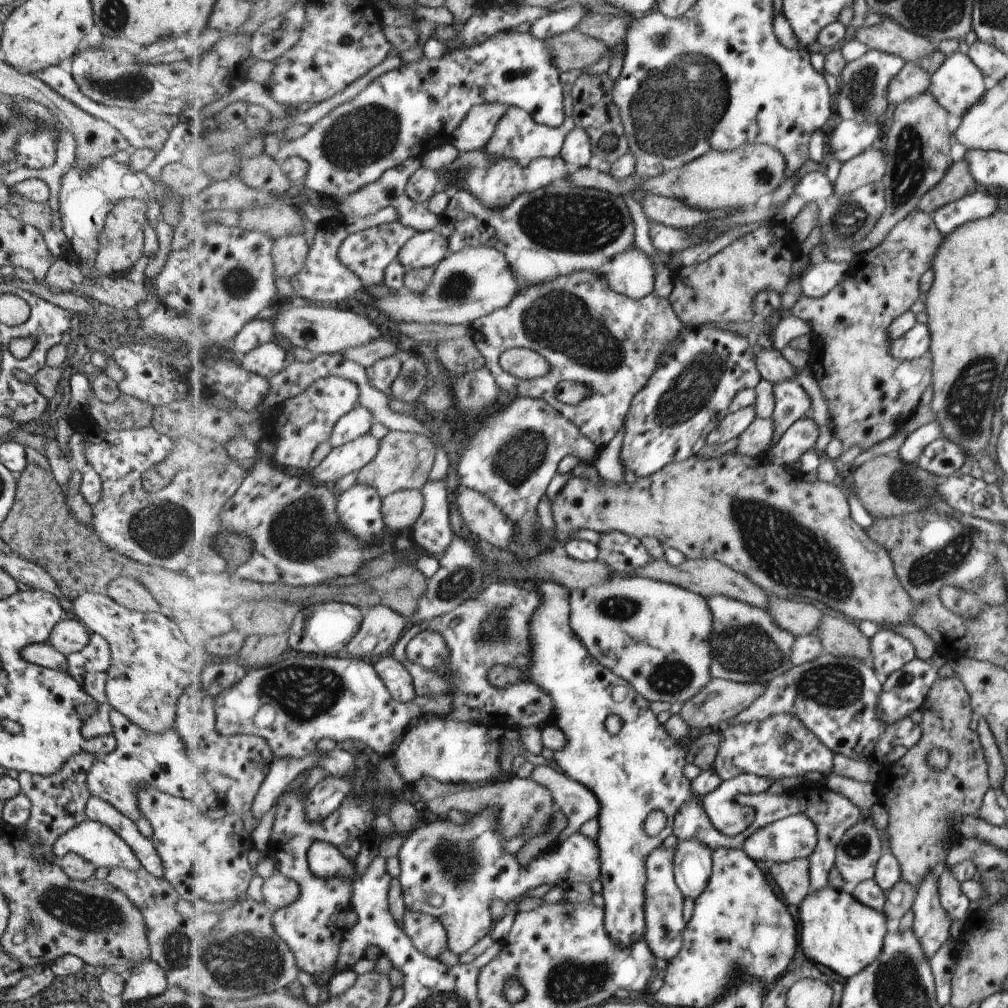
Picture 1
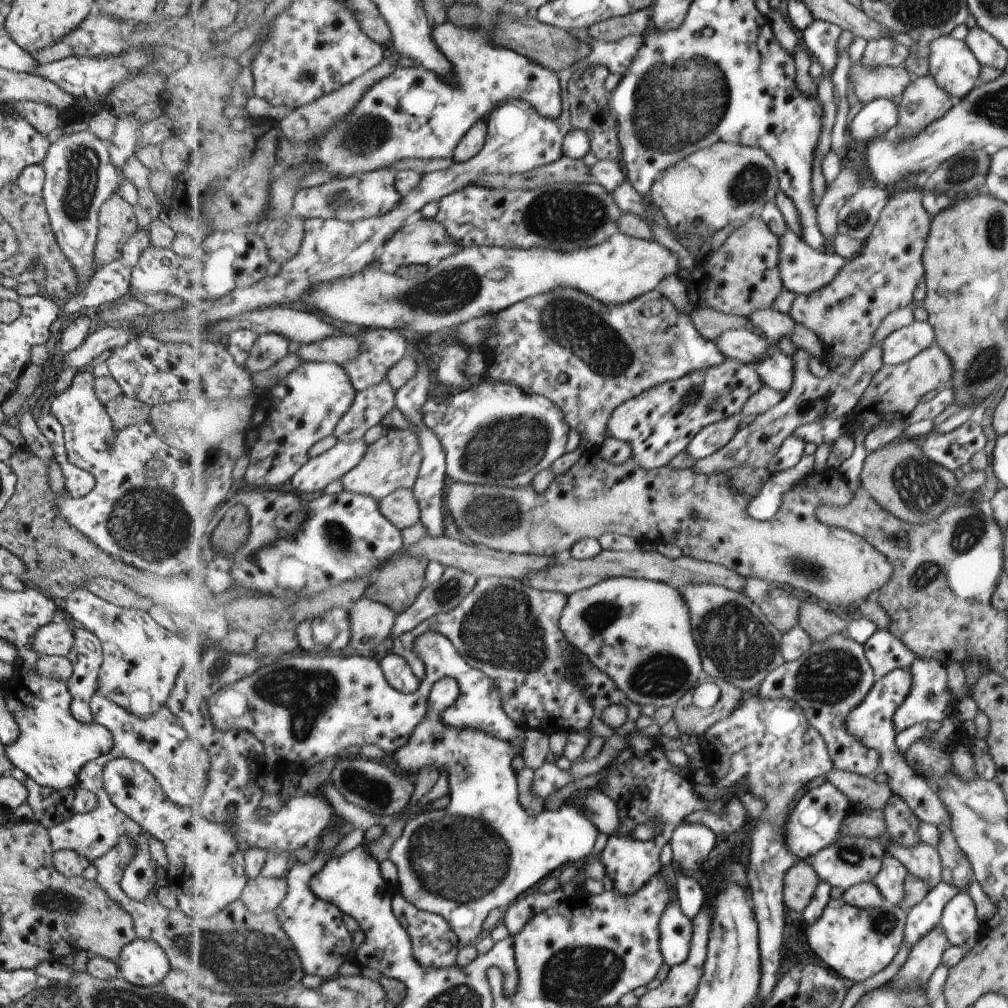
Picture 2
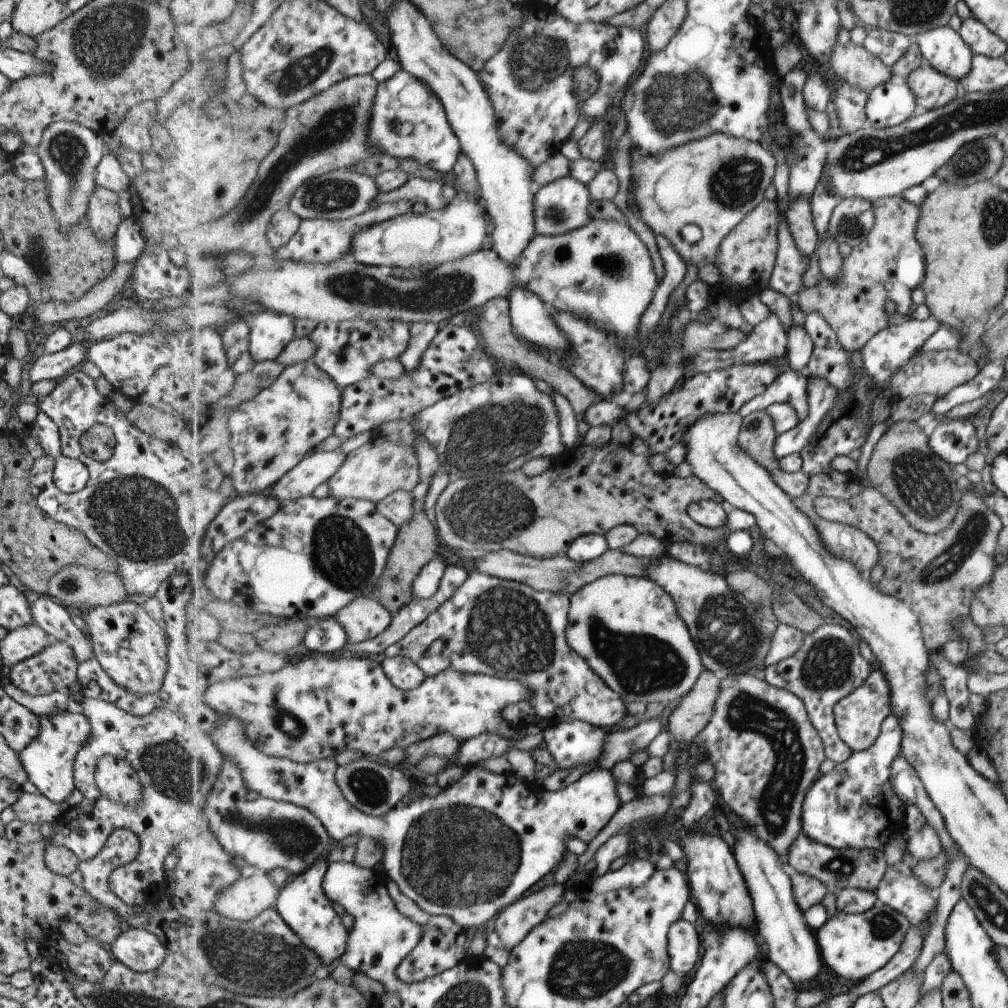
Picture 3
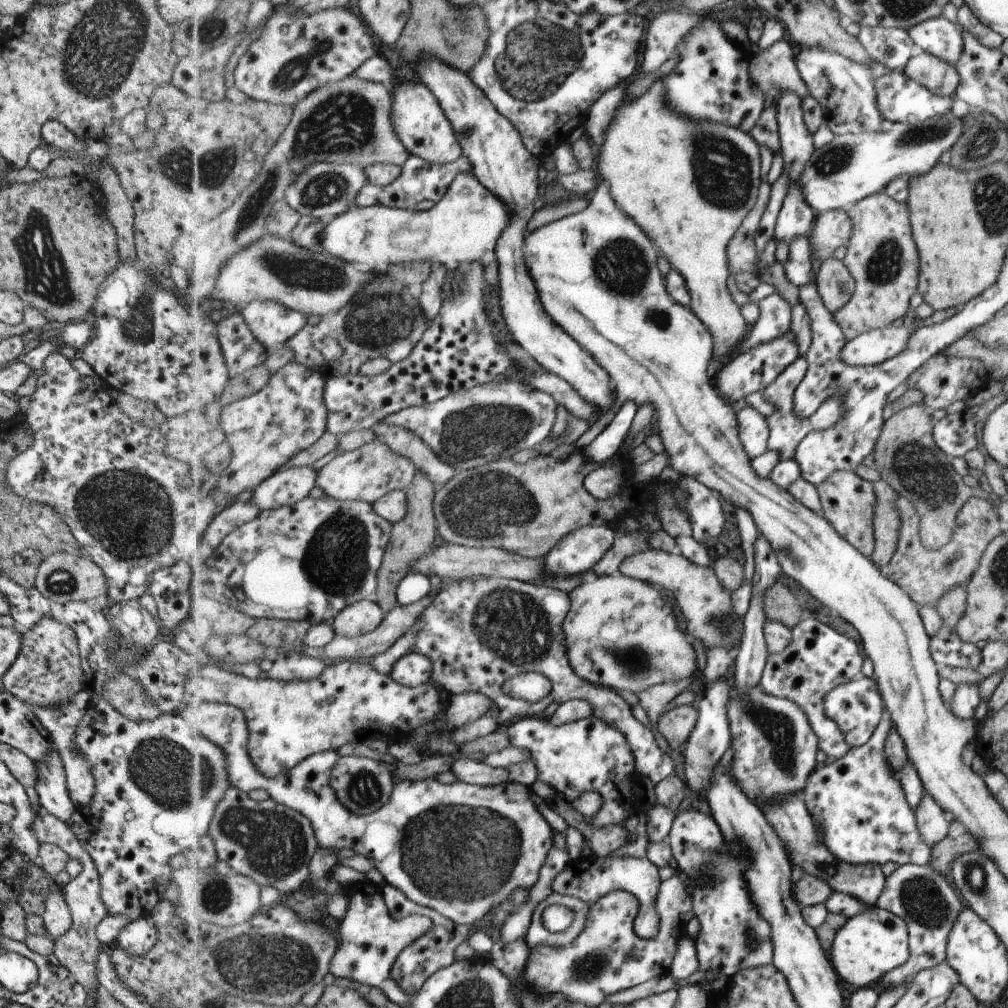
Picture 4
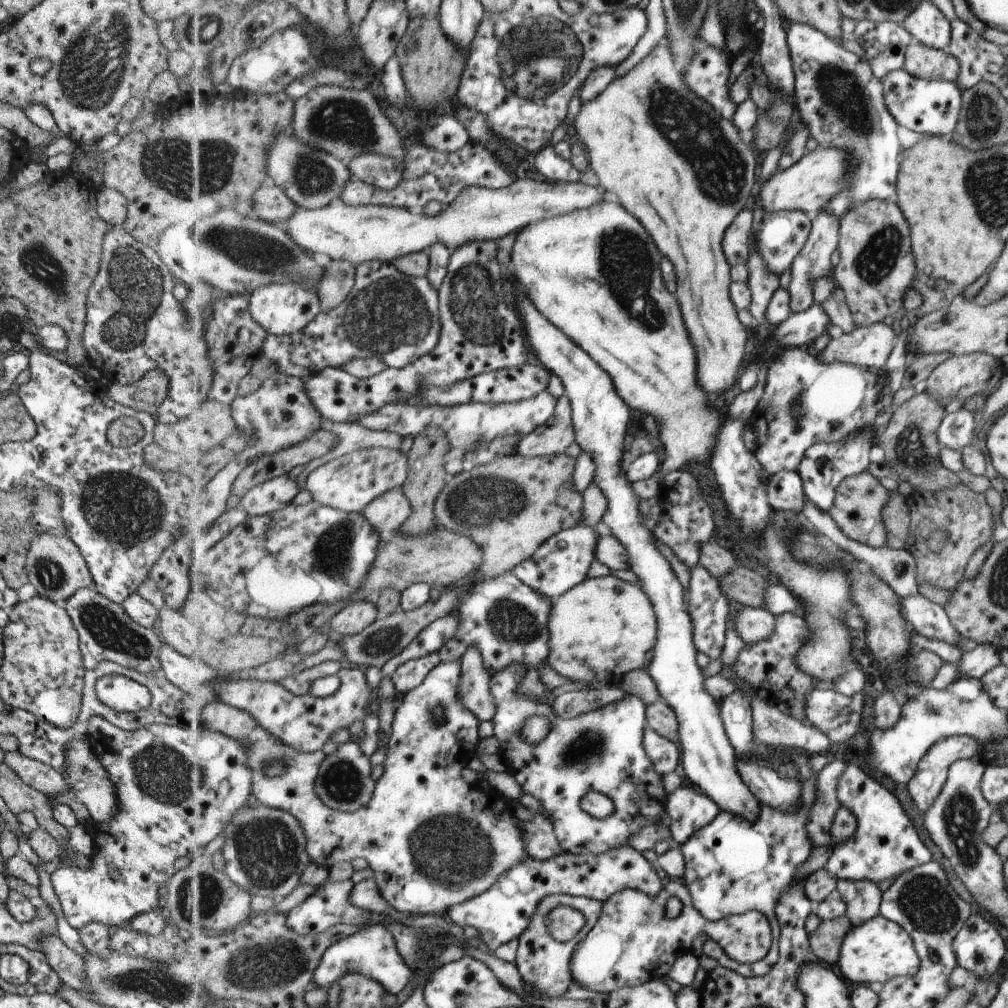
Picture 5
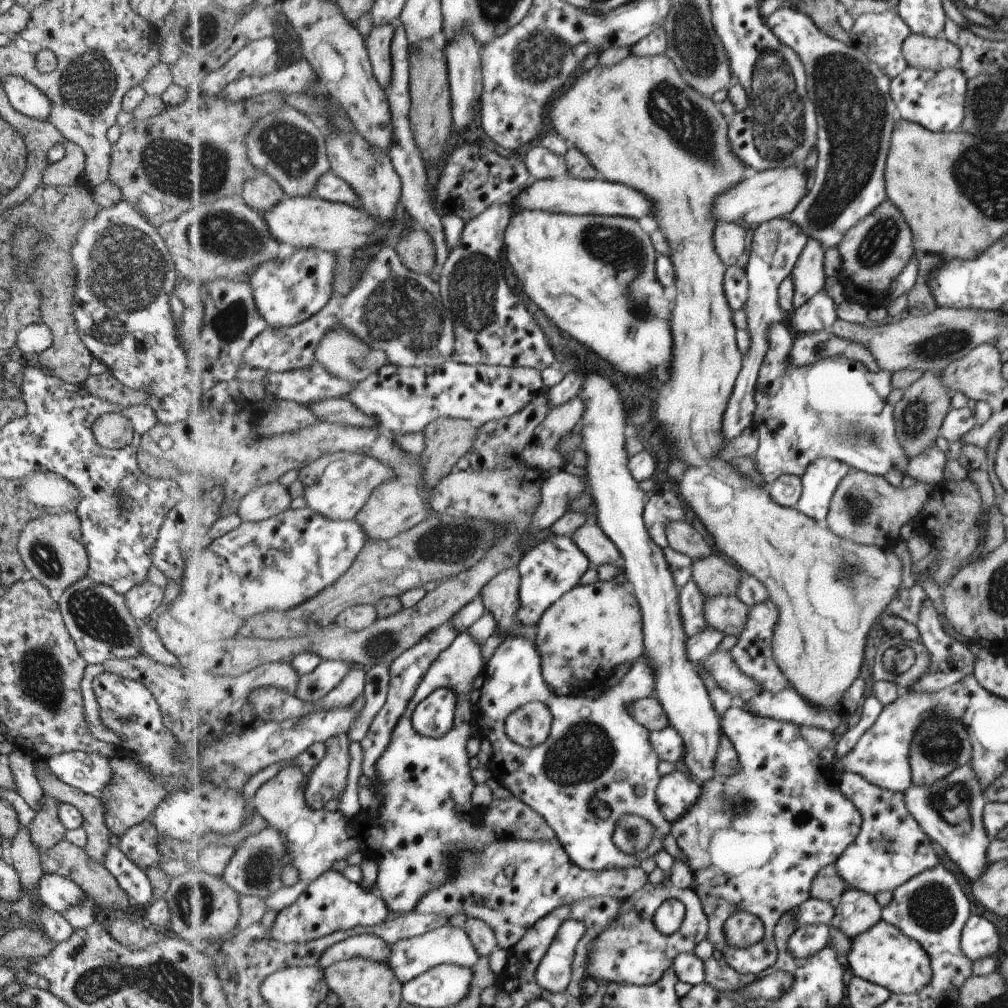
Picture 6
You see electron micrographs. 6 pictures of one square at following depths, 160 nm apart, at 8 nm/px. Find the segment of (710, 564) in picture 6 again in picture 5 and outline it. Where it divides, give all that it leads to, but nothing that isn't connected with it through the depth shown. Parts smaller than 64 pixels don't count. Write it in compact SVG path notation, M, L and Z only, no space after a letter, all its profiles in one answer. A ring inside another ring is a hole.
M738 564L733 573L718 581L729 602L737 601L745 607L764 608L769 584L759 572Z

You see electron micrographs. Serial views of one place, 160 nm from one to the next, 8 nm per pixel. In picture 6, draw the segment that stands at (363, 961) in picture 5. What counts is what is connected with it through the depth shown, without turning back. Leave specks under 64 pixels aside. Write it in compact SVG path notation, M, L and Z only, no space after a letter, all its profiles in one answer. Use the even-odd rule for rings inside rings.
M355 935L334 944L319 962L324 970L335 963L352 958L371 959L378 963L389 964L392 955L392 945L377 935Z

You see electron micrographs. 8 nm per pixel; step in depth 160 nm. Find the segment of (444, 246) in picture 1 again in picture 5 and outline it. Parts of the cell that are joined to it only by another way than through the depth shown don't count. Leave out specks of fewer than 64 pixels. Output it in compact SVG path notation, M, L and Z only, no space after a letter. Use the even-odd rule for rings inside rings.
M519 179L498 189L467 187L435 216L427 216L422 212L415 214L408 208L389 205L348 205L343 199L337 199L320 209L298 207L294 217L287 223L288 233L299 246L311 252L321 252L328 260L349 261L357 267L367 261L393 263L413 253L429 253L439 243L454 252L475 241L498 241L537 221L592 207L604 197L609 196L599 185L548 184L547 181Z

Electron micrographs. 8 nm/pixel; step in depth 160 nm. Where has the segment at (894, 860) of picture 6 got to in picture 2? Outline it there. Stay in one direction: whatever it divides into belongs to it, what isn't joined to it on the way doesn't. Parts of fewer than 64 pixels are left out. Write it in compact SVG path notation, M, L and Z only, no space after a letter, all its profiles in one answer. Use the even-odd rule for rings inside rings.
M915 658L908 669L911 675L911 686L905 700L893 713L892 723L895 732L913 726L917 722L925 722L925 720L929 722L945 720L952 714L953 702L955 702L946 683L946 668L940 662L933 659ZM825 783L816 789L811 789L799 797L793 810L786 820L786 835L784 841L787 848L800 859L809 859L818 852L832 845L839 836L839 828L847 816L849 798L834 784Z

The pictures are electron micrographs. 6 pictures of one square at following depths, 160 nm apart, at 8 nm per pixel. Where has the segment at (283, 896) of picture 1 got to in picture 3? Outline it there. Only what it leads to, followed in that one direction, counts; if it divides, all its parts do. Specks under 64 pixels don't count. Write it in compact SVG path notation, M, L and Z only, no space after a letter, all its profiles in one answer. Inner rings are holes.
M257 872L224 891L213 910L238 921L248 921L268 908L277 908L281 890L267 873Z

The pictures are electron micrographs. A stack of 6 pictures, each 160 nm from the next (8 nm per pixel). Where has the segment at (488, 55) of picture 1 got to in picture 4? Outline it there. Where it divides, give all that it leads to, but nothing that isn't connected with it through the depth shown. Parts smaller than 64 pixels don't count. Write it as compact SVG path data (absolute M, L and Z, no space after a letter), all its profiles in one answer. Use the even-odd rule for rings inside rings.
M401 82L395 85L392 92L392 123L410 154L444 165L458 161L464 154L461 140L435 93L425 83Z

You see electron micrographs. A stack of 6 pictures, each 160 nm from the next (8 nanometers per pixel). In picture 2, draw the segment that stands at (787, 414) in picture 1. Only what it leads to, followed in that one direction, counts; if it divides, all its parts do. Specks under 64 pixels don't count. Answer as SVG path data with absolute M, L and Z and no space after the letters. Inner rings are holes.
M771 343L768 354L762 355L758 363L751 364L762 376L764 384L778 393L786 395L793 388L795 380L794 360L787 356L777 346L777 343Z

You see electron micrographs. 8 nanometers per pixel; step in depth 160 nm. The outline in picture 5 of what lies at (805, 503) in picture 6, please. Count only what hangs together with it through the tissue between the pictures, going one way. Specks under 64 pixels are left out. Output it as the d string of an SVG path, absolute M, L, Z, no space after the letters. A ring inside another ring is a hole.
M867 427L855 431L841 442L820 442L810 446L805 451L805 456L797 470L802 476L807 499L811 499L819 508L830 512L839 484L847 477L867 470L869 466L867 454L875 445L874 441L872 430Z

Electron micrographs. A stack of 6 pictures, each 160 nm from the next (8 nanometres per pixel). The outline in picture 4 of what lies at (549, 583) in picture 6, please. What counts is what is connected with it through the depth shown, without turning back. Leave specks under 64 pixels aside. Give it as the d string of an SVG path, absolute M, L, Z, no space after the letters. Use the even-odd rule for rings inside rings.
M587 525L558 542L545 557L548 573L572 577L593 572L613 546L615 530L607 525Z

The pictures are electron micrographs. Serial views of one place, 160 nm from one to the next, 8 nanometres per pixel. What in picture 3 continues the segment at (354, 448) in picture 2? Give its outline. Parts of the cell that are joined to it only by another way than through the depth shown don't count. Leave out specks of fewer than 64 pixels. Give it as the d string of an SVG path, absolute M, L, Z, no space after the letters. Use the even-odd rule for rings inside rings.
M337 449L307 455L268 493L277 497L282 504L311 496L321 484L329 482L331 477L334 477L338 470L346 464L348 454Z

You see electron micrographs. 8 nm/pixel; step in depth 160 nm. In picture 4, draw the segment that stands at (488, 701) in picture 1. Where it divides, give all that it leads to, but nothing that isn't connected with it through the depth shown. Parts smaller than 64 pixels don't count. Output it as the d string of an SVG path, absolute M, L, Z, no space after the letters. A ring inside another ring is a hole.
M479 577L452 581L445 586L410 632L401 637L391 648L371 660L371 664L383 674L390 674L394 664L405 655L421 653L434 663L432 678L443 689L453 695L468 691L484 693L492 698L496 707L495 720L502 722L525 717L541 717L549 702L563 703L579 699L590 702L593 716L626 735L636 758L639 775L661 782L675 774L675 763L657 742L653 730L640 721L615 689L595 685L581 678L571 666L567 654L564 623L572 607L572 598L565 591L534 585L515 579ZM541 673L551 680L553 688L548 698L530 703L502 695L503 683L514 675Z

